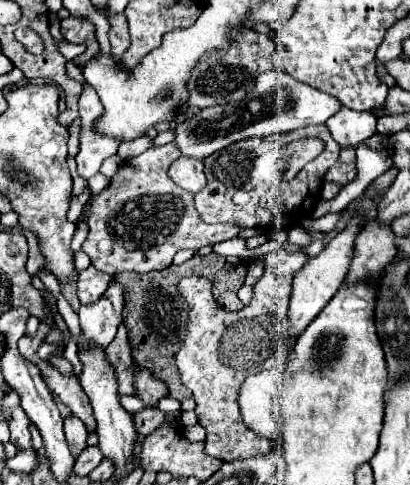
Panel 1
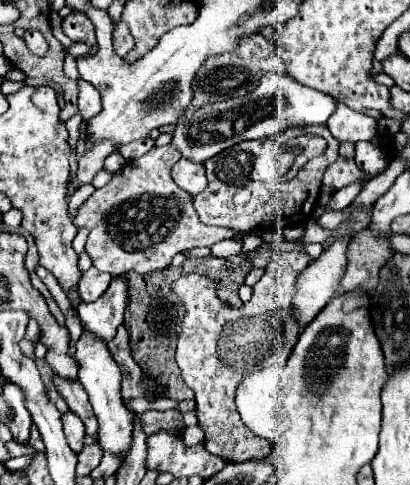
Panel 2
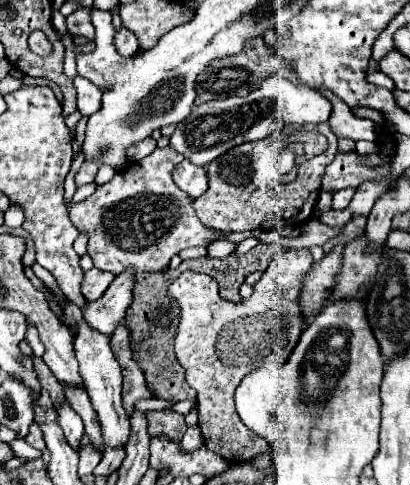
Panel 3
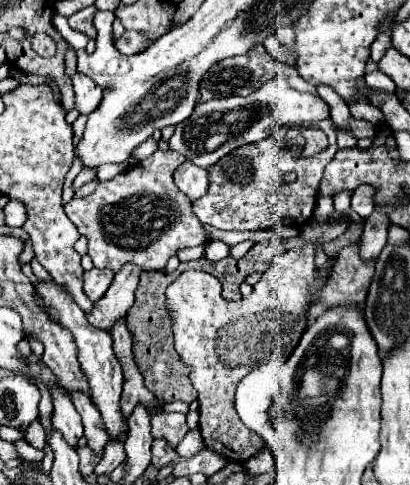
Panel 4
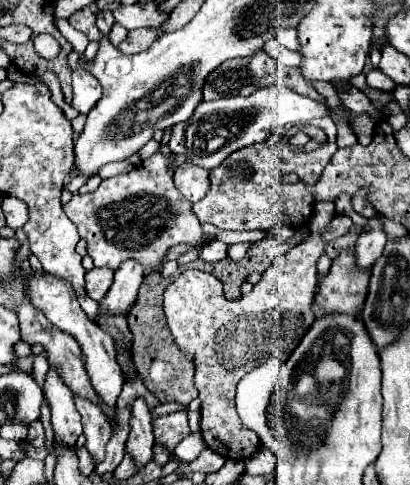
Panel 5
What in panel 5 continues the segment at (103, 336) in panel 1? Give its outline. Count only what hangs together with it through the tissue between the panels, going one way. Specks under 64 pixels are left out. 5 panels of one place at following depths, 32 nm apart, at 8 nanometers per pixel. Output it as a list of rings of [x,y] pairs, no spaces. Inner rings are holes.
[[[126,260],[124,264],[120,264],[114,276],[114,284],[108,290],[108,296],[100,302],[98,316],[104,312],[124,314],[128,306],[136,302],[136,294],[138,294],[138,288],[142,286],[144,274],[146,274],[144,266],[136,260]]]

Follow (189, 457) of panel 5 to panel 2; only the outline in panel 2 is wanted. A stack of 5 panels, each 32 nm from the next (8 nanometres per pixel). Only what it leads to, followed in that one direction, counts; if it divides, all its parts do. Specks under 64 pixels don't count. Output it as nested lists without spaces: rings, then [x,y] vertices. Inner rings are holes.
[[[190,426],[190,428],[184,430],[182,440],[184,440],[184,446],[188,446],[188,448],[190,448],[190,446],[196,446],[196,444],[202,444],[204,432],[202,432],[200,426]]]

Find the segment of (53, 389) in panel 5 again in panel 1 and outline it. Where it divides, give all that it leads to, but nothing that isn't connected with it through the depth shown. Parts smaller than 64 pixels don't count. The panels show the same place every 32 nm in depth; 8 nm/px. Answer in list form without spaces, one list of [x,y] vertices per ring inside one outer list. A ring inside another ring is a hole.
[[[68,416],[68,418],[64,418],[64,432],[66,432],[66,442],[68,442],[70,450],[74,452],[74,456],[78,456],[86,448],[86,438],[88,438],[86,426],[82,424],[80,418]]]

